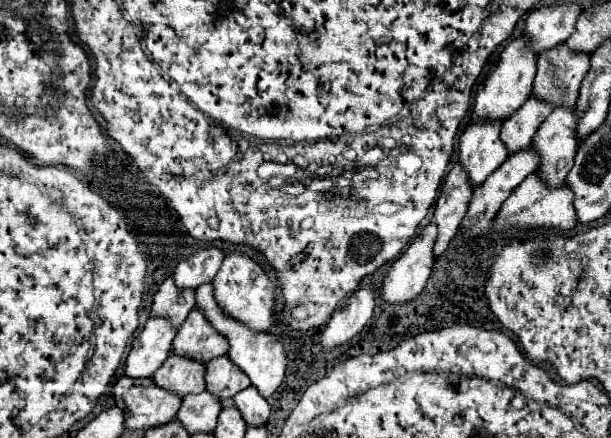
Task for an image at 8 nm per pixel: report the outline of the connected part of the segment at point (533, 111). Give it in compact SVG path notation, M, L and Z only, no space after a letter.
M534 94L504 122L502 140L508 146L508 152L528 148L540 124L552 112L552 104L536 98Z

